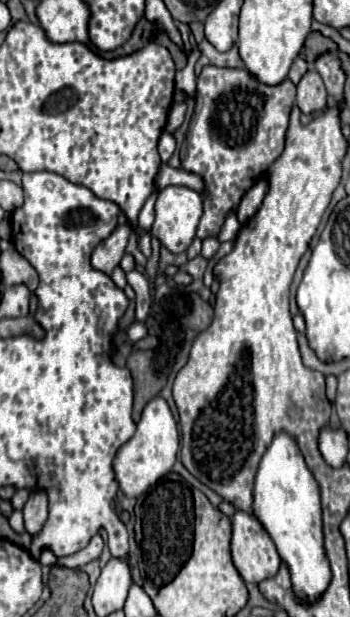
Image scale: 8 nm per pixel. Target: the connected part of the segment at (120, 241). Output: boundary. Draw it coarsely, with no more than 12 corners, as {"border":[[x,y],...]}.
{"border":[[117,226],[91,254],[91,266],[111,274],[125,254],[131,226]]}

